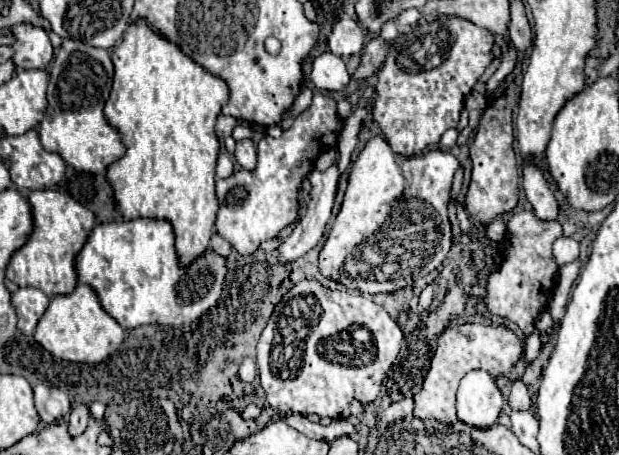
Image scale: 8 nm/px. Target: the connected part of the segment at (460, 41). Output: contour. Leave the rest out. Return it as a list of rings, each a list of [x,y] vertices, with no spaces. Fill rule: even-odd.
[[[446,18],[444,28],[450,32],[450,50],[446,50],[444,60],[438,68],[406,72],[392,66],[384,68],[382,64],[378,72],[378,98],[374,100],[372,114],[392,150],[398,154],[422,154],[426,148],[436,144],[448,128],[456,128],[464,98],[472,92],[474,84],[492,60],[490,50],[494,44],[494,36],[488,30],[460,18]]]

